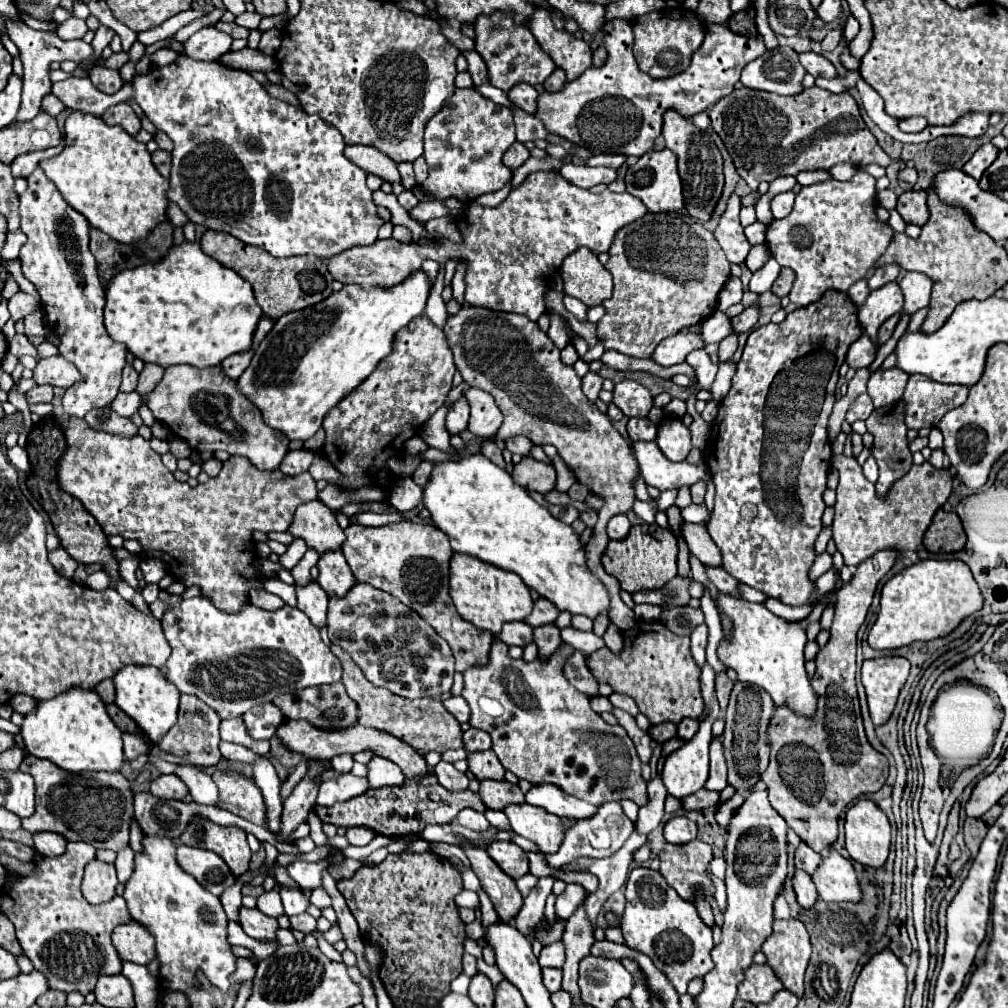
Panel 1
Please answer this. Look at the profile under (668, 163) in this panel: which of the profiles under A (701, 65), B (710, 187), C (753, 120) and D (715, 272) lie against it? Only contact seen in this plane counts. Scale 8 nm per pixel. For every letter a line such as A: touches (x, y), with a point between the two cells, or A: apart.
A: touches (642, 154)
B: touches (678, 173)
C: apart
D: touches (663, 212)

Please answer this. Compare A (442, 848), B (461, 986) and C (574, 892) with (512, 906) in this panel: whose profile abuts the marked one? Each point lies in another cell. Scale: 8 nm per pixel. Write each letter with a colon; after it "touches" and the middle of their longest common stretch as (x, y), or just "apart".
A: touches (466, 856)
B: apart
C: apart

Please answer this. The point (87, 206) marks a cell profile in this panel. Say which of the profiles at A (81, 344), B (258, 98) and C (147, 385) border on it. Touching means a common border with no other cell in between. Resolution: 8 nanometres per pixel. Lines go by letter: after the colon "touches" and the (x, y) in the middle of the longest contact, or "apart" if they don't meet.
A: touches (63, 196)
B: touches (86, 113)
C: apart

